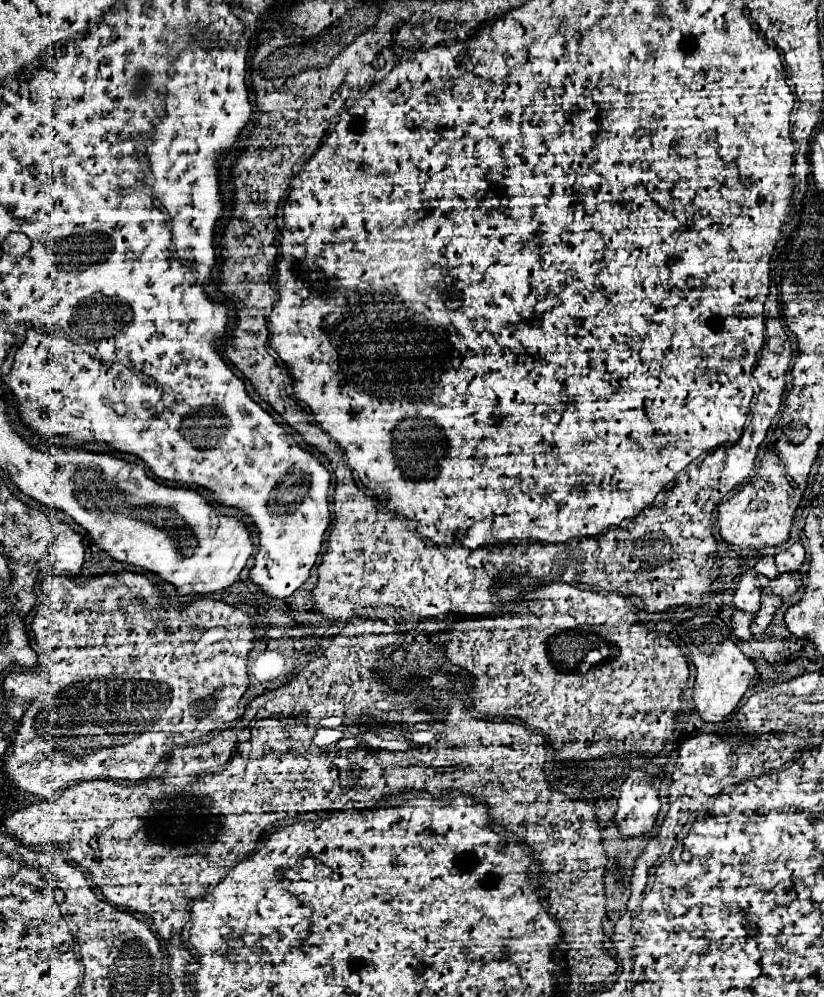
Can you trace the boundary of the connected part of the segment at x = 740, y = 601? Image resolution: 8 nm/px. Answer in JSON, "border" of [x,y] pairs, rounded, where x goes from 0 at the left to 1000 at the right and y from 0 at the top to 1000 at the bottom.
{"border":[[[909,570],[894,584],[894,592],[890,596],[892,610],[919,616],[919,612],[924,608],[924,596],[931,588],[933,588],[933,580],[924,578],[914,570]]]}

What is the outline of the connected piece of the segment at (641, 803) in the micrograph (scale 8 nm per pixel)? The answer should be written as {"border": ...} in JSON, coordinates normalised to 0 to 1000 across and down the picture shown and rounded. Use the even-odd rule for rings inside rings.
{"border":[[[768,772],[758,786],[754,788],[751,812],[746,816],[746,826],[756,841],[785,839],[795,828],[795,818],[800,814],[800,796],[792,790],[792,782],[778,774]]]}

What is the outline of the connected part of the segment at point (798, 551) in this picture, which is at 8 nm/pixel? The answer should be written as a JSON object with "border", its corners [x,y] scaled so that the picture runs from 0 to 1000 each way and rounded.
{"border":[[[965,544],[960,550],[950,552],[948,556],[941,558],[943,564],[943,572],[950,574],[970,574],[975,564],[977,564],[977,550],[972,544]]]}

